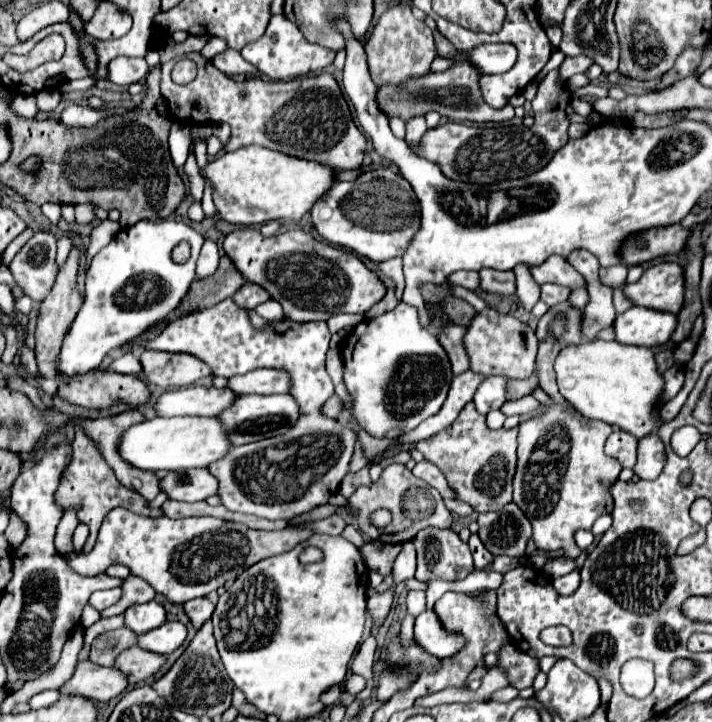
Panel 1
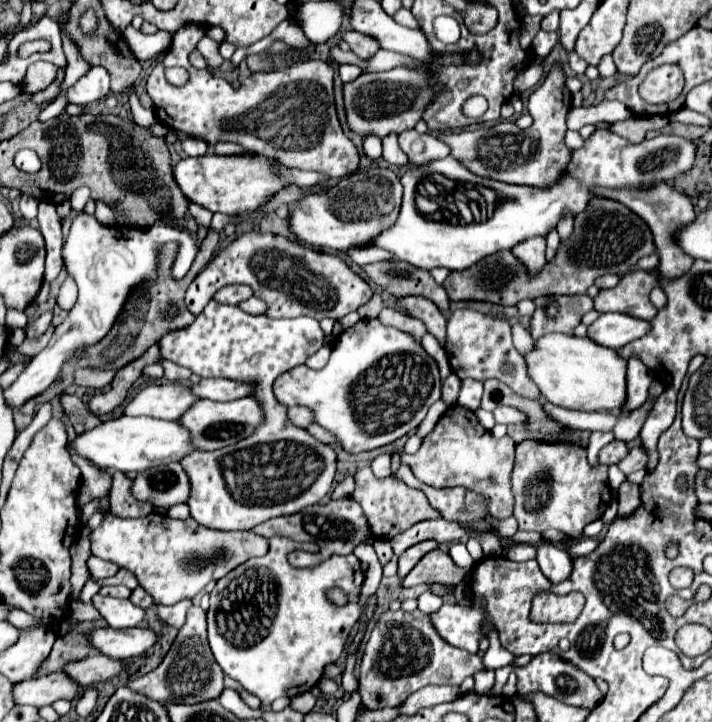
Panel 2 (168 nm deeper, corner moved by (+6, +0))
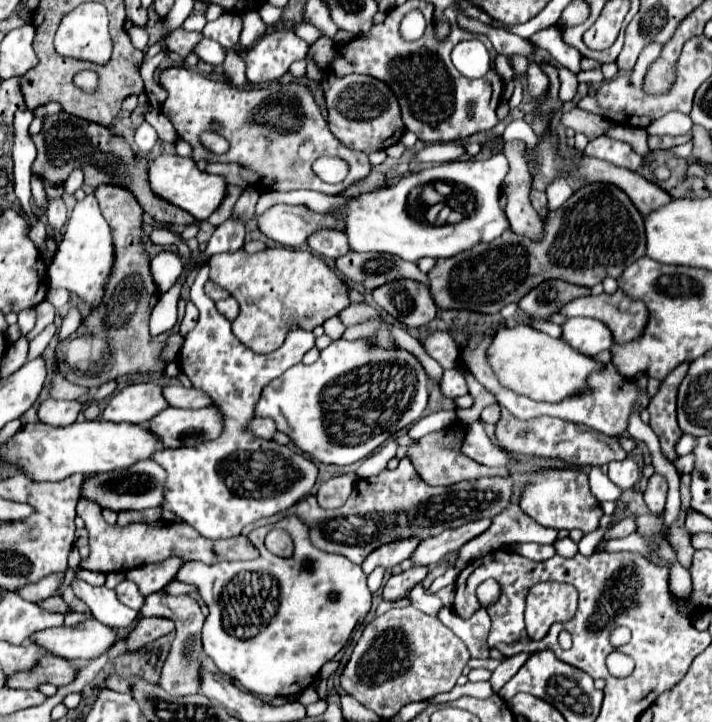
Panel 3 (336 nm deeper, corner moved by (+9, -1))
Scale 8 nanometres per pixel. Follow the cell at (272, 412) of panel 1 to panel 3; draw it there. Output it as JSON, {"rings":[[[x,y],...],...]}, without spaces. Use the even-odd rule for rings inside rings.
{"rings":[[[165,408],[151,418],[147,426],[165,448],[195,446],[205,440],[213,440],[223,430],[223,420],[217,408]]]}

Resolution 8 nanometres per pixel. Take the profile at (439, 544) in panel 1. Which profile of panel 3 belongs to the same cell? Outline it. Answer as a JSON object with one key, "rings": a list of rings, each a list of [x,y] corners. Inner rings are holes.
{"rings":[[[415,566],[411,570],[401,572],[401,574],[393,574],[383,588],[383,600],[397,602],[397,600],[405,598],[411,592],[411,588],[415,584],[419,584],[427,574],[429,574],[427,566]]]}

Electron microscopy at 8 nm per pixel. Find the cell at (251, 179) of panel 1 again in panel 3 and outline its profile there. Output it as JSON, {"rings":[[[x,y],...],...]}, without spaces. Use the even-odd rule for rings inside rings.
{"rings":[[[161,154],[149,162],[149,186],[151,186],[153,194],[171,202],[173,206],[187,210],[199,222],[207,220],[213,214],[213,210],[225,198],[225,188],[227,188],[225,180],[221,176],[201,172],[191,158],[169,156],[169,154]]]}

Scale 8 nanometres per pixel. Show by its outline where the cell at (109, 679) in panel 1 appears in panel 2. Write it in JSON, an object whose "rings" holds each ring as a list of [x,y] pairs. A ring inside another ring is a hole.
{"rings":[[[50,673],[38,679],[22,681],[14,685],[14,701],[18,705],[52,705],[56,699],[74,701],[80,697],[80,685],[74,685],[66,673]]]}

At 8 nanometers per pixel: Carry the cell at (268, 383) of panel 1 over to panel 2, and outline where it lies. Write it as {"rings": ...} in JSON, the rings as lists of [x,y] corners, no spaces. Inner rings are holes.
{"rings":[[[202,379],[198,385],[192,385],[192,393],[202,399],[212,401],[234,401],[254,393],[254,383],[230,381],[230,379]]]}

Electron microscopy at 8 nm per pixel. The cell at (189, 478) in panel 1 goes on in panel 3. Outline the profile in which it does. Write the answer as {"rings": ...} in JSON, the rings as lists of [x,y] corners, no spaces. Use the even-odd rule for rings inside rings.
{"rings":[[[143,460],[127,470],[113,470],[111,474],[93,474],[87,476],[81,484],[81,498],[87,498],[101,508],[121,512],[121,510],[145,510],[161,506],[163,502],[163,484],[165,472],[155,460]]]}

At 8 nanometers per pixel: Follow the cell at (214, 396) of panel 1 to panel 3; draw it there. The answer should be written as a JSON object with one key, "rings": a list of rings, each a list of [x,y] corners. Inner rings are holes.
{"rings":[[[153,382],[129,384],[111,398],[107,408],[103,410],[103,420],[145,426],[157,412],[165,410],[167,406],[169,404],[161,394],[159,384]]]}

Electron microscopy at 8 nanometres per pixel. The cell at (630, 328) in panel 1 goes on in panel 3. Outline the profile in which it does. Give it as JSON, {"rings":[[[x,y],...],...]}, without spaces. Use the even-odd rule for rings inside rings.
{"rings":[[[569,318],[561,324],[561,340],[585,356],[595,356],[613,346],[613,336],[603,322],[593,318]]]}

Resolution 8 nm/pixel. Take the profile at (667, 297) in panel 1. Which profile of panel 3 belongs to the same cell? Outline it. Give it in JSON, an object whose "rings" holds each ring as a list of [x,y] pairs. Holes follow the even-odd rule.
{"rings":[[[621,290],[615,294],[599,294],[599,296],[583,296],[571,300],[559,314],[573,318],[595,318],[601,320],[613,334],[615,344],[627,344],[643,334],[647,324],[647,308],[639,300],[627,298]]]}

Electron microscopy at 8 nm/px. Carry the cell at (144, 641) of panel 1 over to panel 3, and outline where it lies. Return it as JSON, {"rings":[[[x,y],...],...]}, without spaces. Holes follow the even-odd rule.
{"rings":[[[91,618],[71,628],[59,626],[51,630],[39,630],[29,636],[29,642],[39,644],[39,648],[59,658],[91,660],[113,646],[115,632]]]}

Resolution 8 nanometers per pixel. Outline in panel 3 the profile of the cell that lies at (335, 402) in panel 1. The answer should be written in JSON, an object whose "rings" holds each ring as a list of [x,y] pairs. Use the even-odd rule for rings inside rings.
{"rings":[[[255,418],[247,424],[247,430],[259,438],[271,438],[275,432],[275,422],[271,418]]]}

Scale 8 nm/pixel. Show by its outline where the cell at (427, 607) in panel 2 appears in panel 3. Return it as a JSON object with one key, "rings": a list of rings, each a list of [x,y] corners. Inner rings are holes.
{"rings":[[[443,608],[439,614],[439,620],[451,628],[467,646],[467,650],[471,652],[473,658],[481,658],[487,660],[489,656],[489,644],[487,644],[487,636],[489,636],[489,628],[491,628],[491,618],[487,614],[485,608],[479,608],[471,618],[463,620],[459,618],[453,608]]]}

